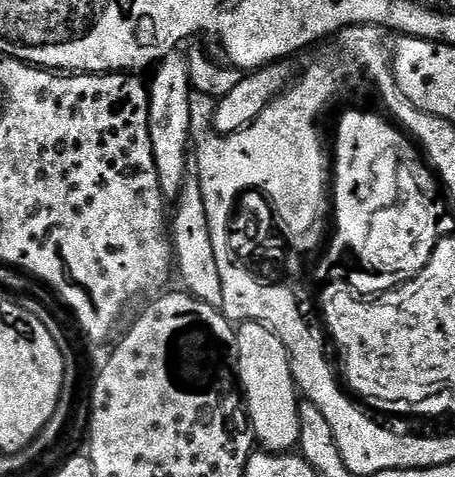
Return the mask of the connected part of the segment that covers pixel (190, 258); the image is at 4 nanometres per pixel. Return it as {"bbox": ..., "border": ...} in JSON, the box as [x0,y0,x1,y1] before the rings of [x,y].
{"bbox":[171,169,224,309],"border":[[[190,169],[183,177],[177,205],[177,217],[171,221],[176,274],[181,274],[184,290],[196,299],[218,309],[224,308],[223,277],[219,277],[219,265],[211,245],[211,229],[207,225],[207,208],[203,205],[203,185],[199,185],[199,173],[195,169]]]}

